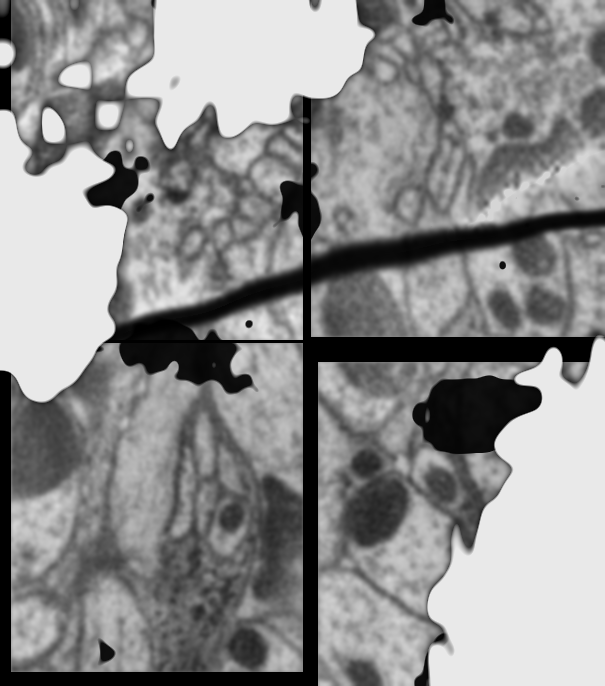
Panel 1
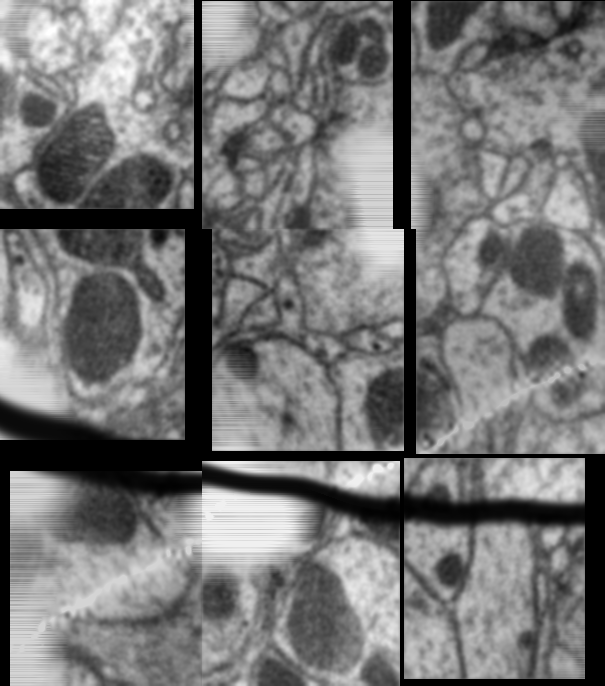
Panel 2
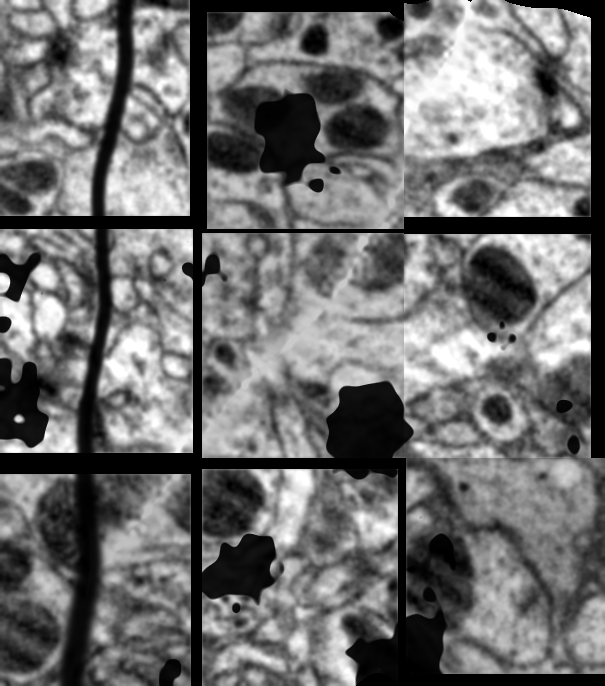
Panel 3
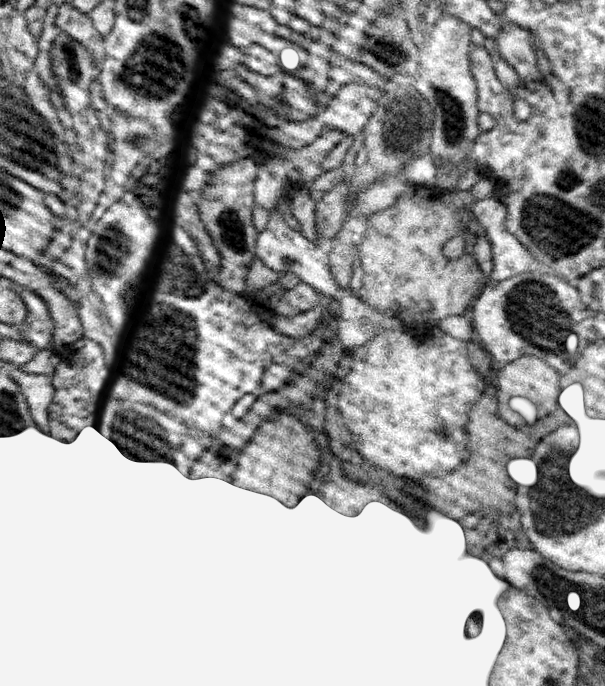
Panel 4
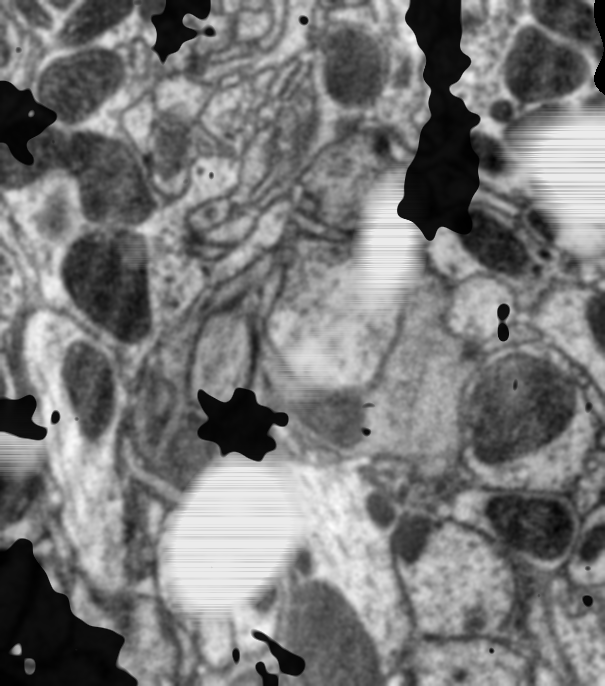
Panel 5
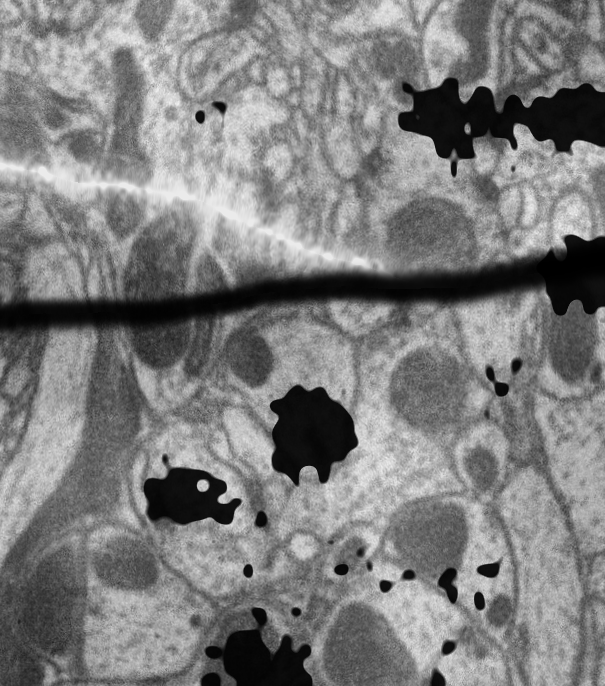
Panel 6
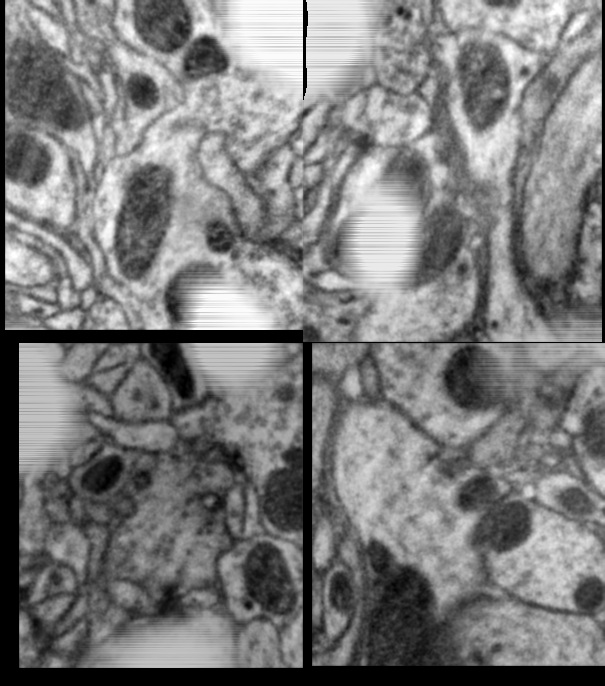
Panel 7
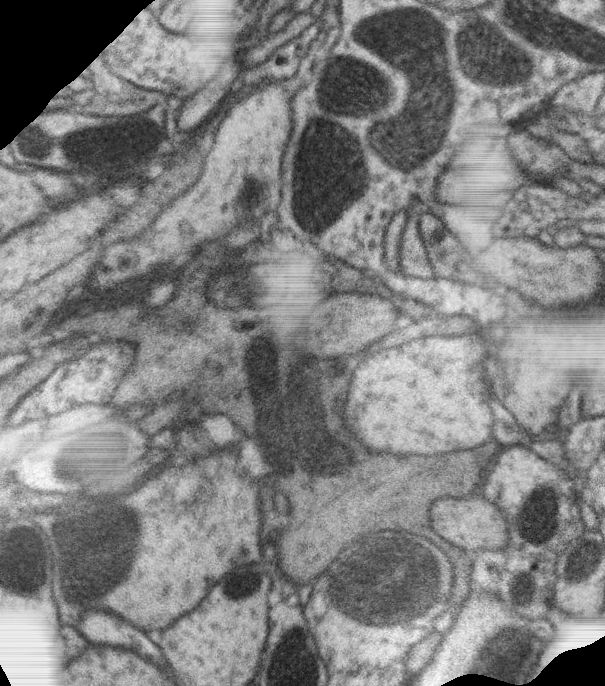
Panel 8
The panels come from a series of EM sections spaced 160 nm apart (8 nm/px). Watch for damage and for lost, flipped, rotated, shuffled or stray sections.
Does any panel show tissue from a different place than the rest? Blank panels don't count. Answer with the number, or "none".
none

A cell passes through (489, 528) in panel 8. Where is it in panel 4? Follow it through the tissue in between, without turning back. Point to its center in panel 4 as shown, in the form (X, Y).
(528, 390)

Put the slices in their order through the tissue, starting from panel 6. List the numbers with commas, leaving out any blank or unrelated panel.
6, 2, 3, 1, 7, 4, 5, 8

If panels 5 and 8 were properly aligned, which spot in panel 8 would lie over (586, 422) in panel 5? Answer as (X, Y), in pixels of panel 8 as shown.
(391, 636)

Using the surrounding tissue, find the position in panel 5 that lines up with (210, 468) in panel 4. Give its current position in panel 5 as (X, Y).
(150, 396)

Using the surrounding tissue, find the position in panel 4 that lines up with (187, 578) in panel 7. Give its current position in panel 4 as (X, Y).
(426, 310)

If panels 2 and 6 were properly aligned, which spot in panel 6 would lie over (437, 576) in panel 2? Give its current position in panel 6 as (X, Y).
(495, 621)

